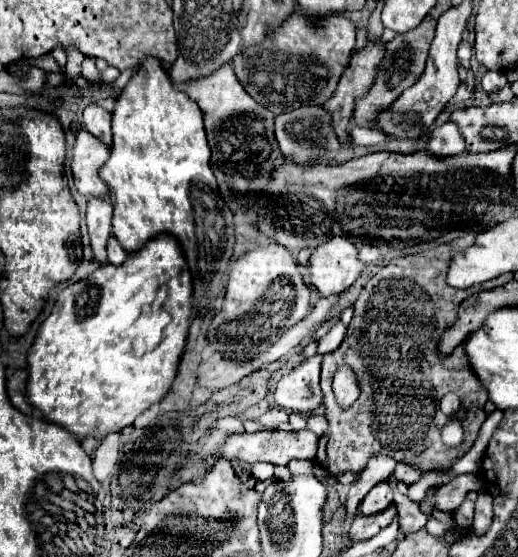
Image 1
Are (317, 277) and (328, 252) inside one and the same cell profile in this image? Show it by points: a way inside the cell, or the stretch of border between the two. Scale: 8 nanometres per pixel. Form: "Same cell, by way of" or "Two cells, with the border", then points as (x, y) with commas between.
Same cell, by way of (319, 265)

